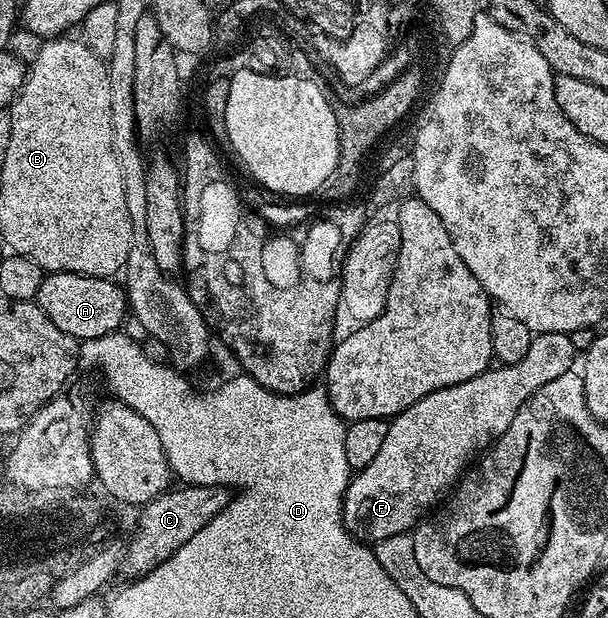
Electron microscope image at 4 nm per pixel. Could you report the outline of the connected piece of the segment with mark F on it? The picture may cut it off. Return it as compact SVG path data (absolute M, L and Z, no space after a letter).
M534 334L524 360L514 366L491 368L472 380L440 388L394 415L389 419L388 436L384 436L380 452L348 484L342 501L346 531L371 543L413 531L439 505L438 497L445 495L463 477L467 467L510 427L512 416L520 407L544 384L575 369L574 357L571 335Z

